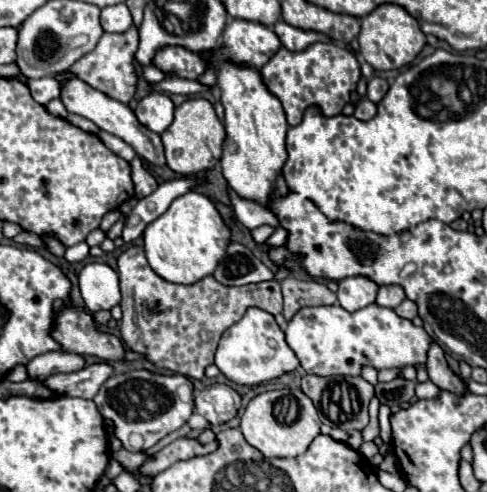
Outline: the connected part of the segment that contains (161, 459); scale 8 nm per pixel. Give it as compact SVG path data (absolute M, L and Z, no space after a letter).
M179 438L179 440L171 442L169 446L165 446L163 450L159 450L153 460L145 462L145 464L141 466L141 472L143 472L143 474L149 474L149 476L155 476L155 474L163 472L165 468L169 468L171 464L175 464L175 462L179 462L179 460L187 460L187 458L199 456L199 454L209 454L209 452L215 452L217 448L219 448L219 442L217 442L217 440L213 440L211 444L201 446L197 440Z

